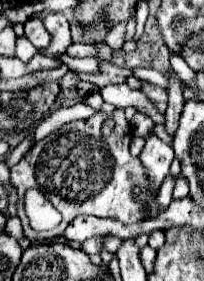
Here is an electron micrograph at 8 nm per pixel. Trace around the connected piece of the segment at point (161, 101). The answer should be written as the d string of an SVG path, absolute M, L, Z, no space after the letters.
M143 81L141 93L145 93L145 95L149 97L149 101L157 107L159 113L165 113L165 109L167 109L167 93L165 93L165 89L155 87L155 85L151 85L149 81Z

